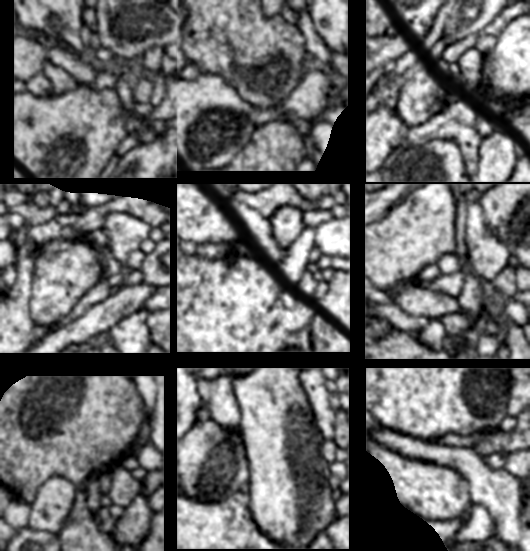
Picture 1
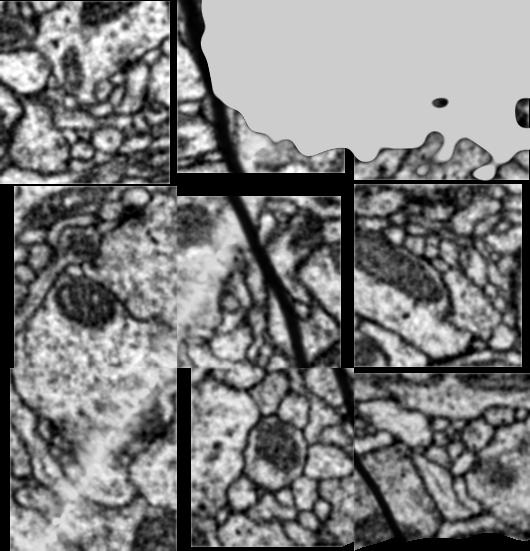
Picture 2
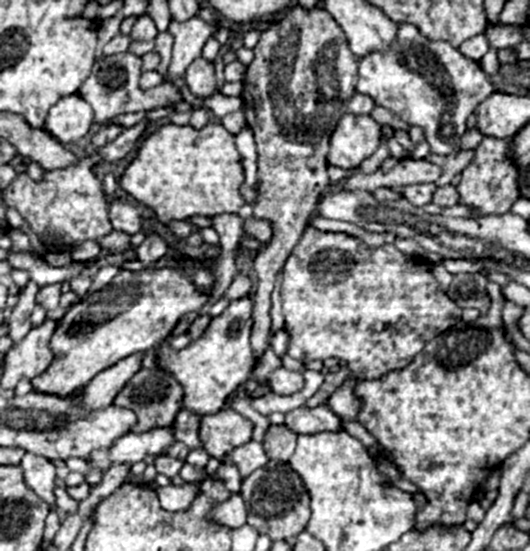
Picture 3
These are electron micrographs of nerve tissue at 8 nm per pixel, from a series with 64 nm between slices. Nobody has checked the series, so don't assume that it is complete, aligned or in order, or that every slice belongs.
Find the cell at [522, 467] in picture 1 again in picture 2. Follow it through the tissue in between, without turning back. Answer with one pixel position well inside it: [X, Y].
[39, 254]

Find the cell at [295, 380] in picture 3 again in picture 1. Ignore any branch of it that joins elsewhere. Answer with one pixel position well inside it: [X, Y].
[19, 59]

